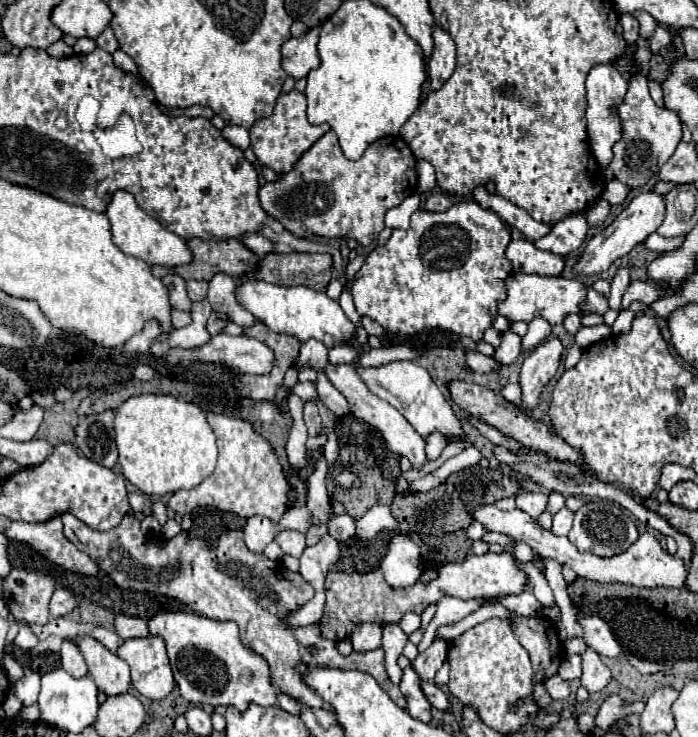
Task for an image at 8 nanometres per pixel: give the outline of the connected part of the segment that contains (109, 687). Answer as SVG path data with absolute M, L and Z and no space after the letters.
M79 636L73 640L83 654L89 674L93 676L97 688L107 696L123 694L129 690L129 666L117 654L107 650L101 642L91 636Z

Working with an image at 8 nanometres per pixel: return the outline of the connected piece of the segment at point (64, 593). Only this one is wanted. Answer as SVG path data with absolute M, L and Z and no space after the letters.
M55 588L53 596L51 596L51 602L49 602L49 614L51 614L53 618L65 616L65 614L69 614L77 604L79 604L79 600L77 600L67 588Z

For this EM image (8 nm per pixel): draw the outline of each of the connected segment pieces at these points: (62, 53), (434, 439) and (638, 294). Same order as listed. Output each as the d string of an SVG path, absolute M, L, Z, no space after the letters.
M59 40L59 42L51 44L51 46L47 48L47 52L49 52L53 58L67 58L67 56L73 56L73 54L75 54L75 52L73 52L73 48L71 48L71 46L67 46L63 40Z
M433 432L431 436L425 436L425 452L427 452L427 458L429 460L435 460L439 458L439 454L443 452L443 448L447 444L453 444L453 442L465 442L467 436L459 436L459 440L443 440L443 434L441 432Z
M633 282L629 288L627 288L627 292L623 294L623 308L627 308L633 300L641 300L641 302L645 302L645 304L653 304L659 296L667 296L667 292L665 292L665 288L661 288L661 286L653 286L653 284L649 284L649 282Z

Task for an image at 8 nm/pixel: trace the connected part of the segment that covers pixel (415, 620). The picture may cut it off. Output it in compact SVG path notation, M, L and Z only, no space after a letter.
M409 612L409 614L403 616L403 620L399 622L399 626L407 636L410 636L413 632L419 629L419 622L421 622L421 618L419 618L417 614L411 614L411 612Z

